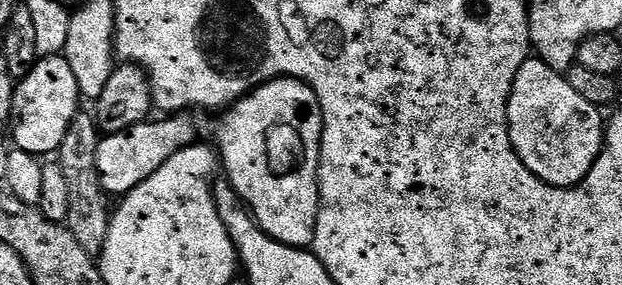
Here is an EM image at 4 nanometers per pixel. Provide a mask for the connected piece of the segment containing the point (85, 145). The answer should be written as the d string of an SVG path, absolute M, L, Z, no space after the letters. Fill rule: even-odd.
M83 114L71 125L71 131L63 139L63 145L59 147L57 153L57 163L63 167L71 194L65 227L73 234L73 238L77 238L77 242L81 242L83 249L92 258L98 257L106 246L113 215L112 205L107 205L109 197L101 186L101 178L97 170L97 150L100 139L101 132L97 127L96 117Z

